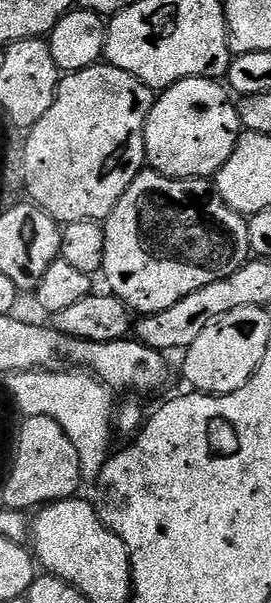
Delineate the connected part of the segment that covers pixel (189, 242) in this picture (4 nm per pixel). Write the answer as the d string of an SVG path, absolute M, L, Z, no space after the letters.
M146 168L131 188L123 192L103 225L105 247L101 269L109 285L106 287L116 298L123 299L130 311L141 316L171 308L171 304L183 300L183 296L191 296L191 292L199 292L199 288L231 276L251 258L246 219L225 203L208 178L169 178Z

